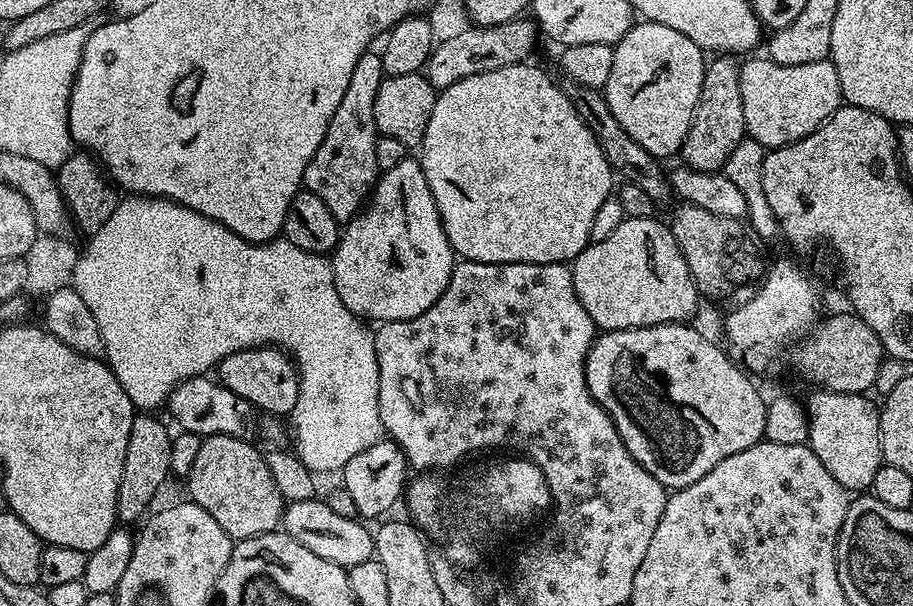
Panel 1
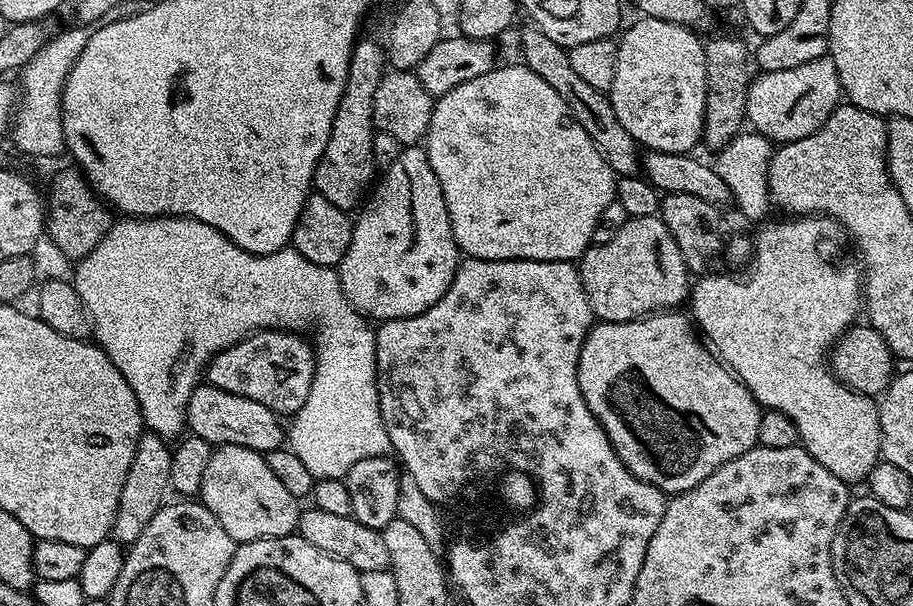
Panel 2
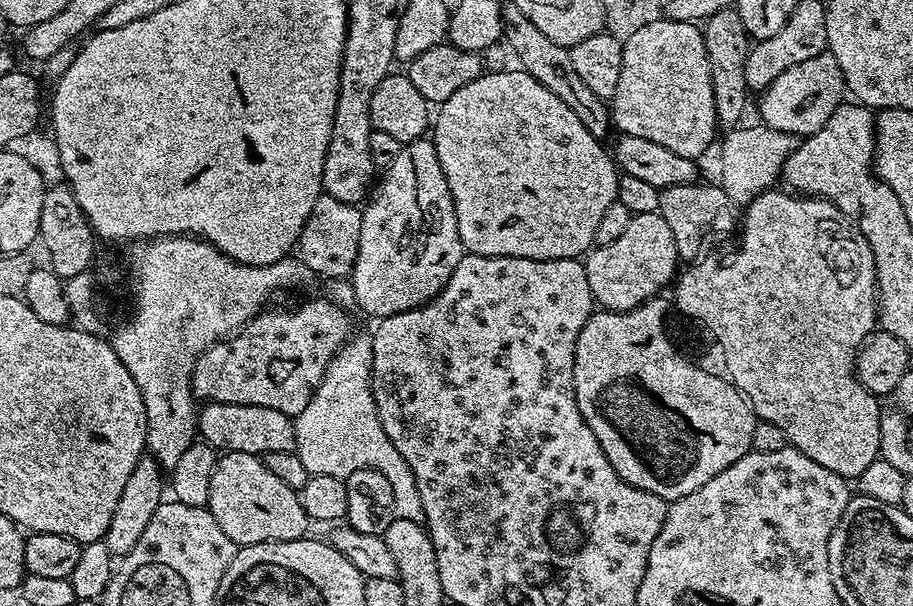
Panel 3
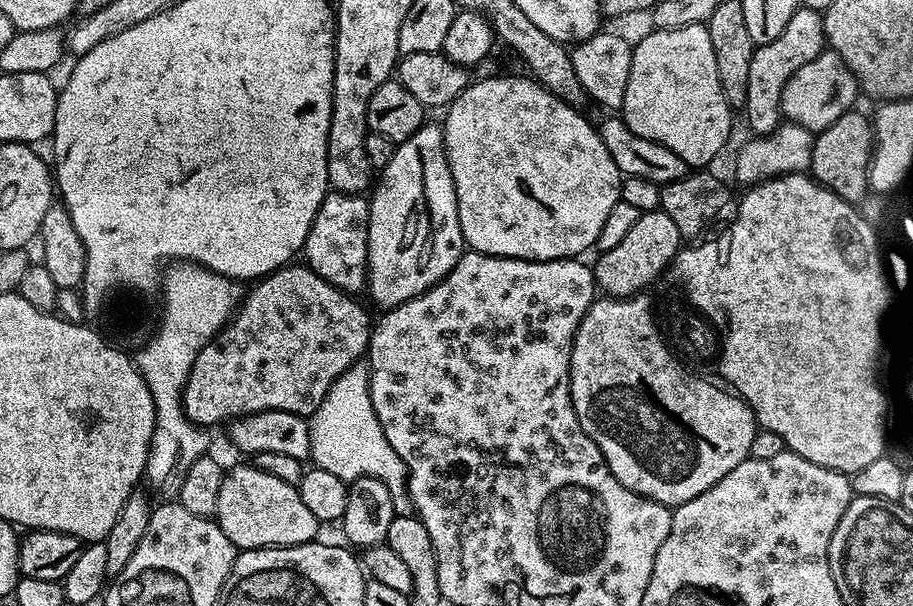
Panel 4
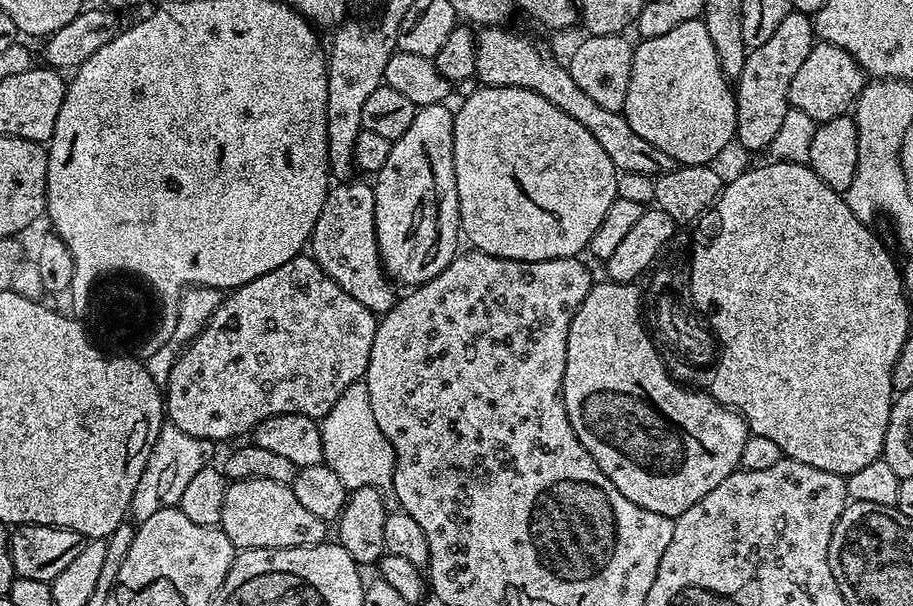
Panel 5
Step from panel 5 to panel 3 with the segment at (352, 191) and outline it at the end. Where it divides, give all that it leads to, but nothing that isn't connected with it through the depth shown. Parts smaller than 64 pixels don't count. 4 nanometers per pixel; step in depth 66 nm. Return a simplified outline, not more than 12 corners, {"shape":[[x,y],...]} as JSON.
{"shape":[[321,194],[298,259],[313,277],[351,277],[362,234],[355,204]]}

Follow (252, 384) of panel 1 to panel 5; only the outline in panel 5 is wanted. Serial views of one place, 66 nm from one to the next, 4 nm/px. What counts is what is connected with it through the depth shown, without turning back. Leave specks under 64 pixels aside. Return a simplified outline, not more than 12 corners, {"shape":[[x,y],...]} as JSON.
{"shape":[[313,256],[229,291],[167,419],[247,437],[365,379],[377,313]]}

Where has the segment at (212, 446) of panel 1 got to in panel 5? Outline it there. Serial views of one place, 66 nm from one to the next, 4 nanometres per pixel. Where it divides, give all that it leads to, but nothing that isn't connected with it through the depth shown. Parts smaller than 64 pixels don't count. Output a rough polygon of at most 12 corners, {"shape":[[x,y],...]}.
{"shape":[[270,478],[231,481],[220,529],[237,550],[308,548],[329,525]]}

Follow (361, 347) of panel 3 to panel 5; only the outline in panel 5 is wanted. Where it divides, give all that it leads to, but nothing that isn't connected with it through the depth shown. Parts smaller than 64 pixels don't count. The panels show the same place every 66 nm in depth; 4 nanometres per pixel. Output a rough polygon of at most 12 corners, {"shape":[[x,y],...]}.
{"shape":[[351,384],[319,421],[324,463],[390,510],[396,455]]}

